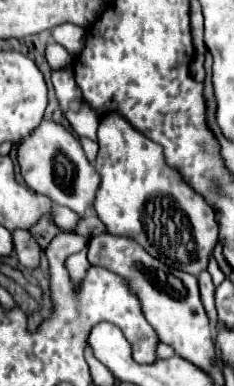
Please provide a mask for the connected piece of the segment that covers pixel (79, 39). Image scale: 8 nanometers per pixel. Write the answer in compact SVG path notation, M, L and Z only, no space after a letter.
M66 23L66 25L60 25L60 27L52 29L52 41L56 41L58 45L62 45L68 51L68 55L74 59L82 51L84 31L78 25Z

